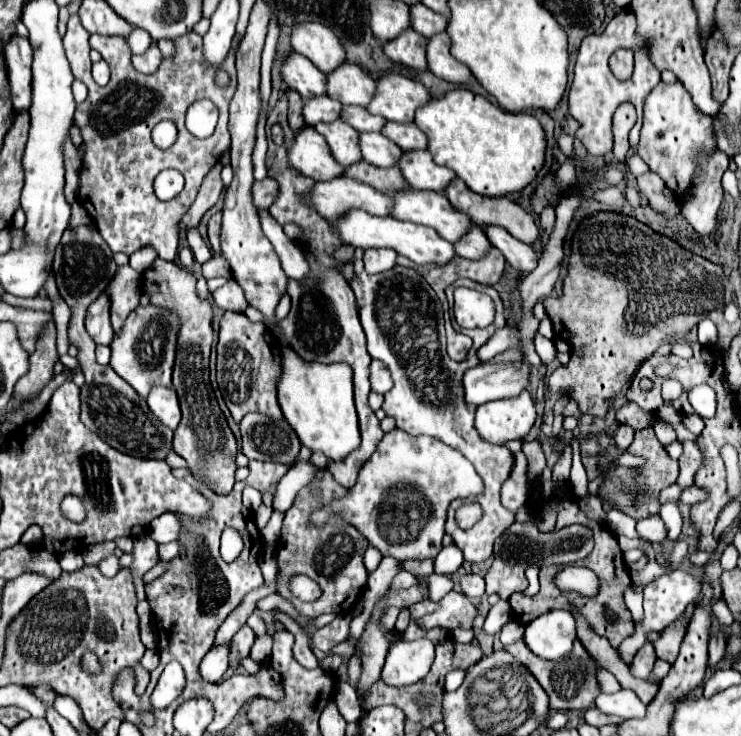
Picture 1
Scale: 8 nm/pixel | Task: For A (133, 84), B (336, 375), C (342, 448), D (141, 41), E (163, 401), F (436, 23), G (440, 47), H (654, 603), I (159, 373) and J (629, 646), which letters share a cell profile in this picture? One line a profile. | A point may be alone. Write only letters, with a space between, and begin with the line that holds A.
A
B C
D
E
F
G
H J
I

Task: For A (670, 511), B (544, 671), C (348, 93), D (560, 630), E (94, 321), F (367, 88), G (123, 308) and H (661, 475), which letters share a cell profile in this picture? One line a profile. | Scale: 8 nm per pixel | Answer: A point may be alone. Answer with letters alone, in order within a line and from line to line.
A
B
C F
D
E
G
H

